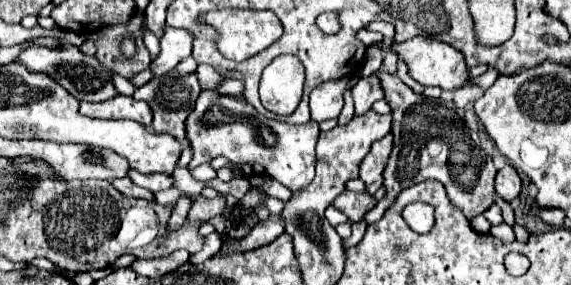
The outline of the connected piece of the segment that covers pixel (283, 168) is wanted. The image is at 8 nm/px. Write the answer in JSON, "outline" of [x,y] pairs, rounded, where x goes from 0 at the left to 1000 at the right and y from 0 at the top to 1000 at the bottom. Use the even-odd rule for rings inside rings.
{"outline":[[[352,323],[345,379],[324,428],[327,491],[338,526],[331,589],[356,568],[370,568],[377,547],[394,547],[419,575],[433,618],[475,618],[510,674],[538,660],[552,618],[552,498],[559,484],[559,435],[552,421],[538,435],[503,435],[492,421],[471,421],[450,400],[450,386],[429,358],[429,379],[408,379],[405,337],[377,337]]]}

